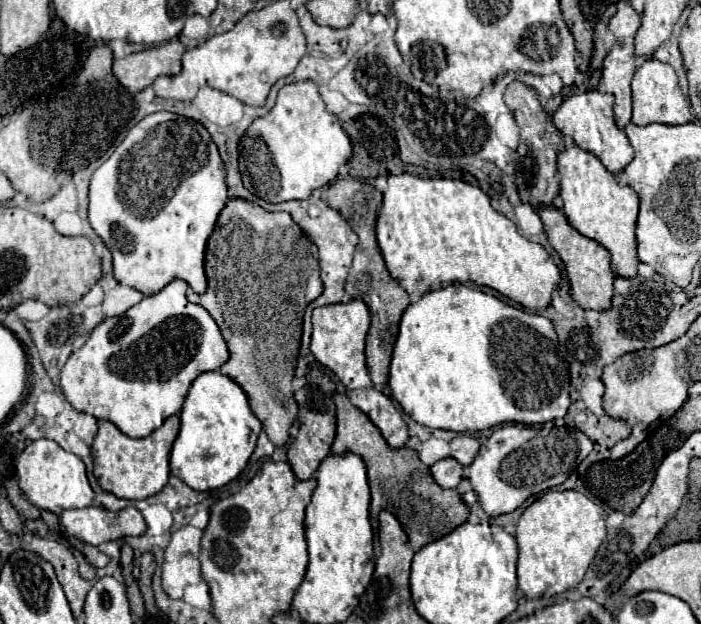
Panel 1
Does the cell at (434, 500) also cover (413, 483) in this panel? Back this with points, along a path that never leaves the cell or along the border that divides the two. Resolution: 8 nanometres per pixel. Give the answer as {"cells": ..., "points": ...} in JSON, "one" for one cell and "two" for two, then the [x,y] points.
{"cells":"one","points":[[425,490]]}

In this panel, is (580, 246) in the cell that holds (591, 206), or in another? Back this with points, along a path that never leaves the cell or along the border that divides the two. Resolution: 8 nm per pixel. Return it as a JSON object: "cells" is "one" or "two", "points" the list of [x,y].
{"cells":"two","points":[[562,210],[569,225],[575,231],[589,239],[593,239],[593,241],[597,241],[597,243],[600,243],[609,251],[612,257],[612,270]]}

